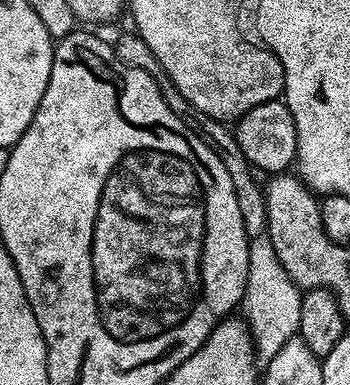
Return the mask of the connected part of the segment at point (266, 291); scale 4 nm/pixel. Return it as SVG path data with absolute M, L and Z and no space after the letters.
M266 235L249 240L247 267L247 285L240 304L241 310L244 309L242 317L252 336L257 356L269 361L299 332L303 294L286 274Z

